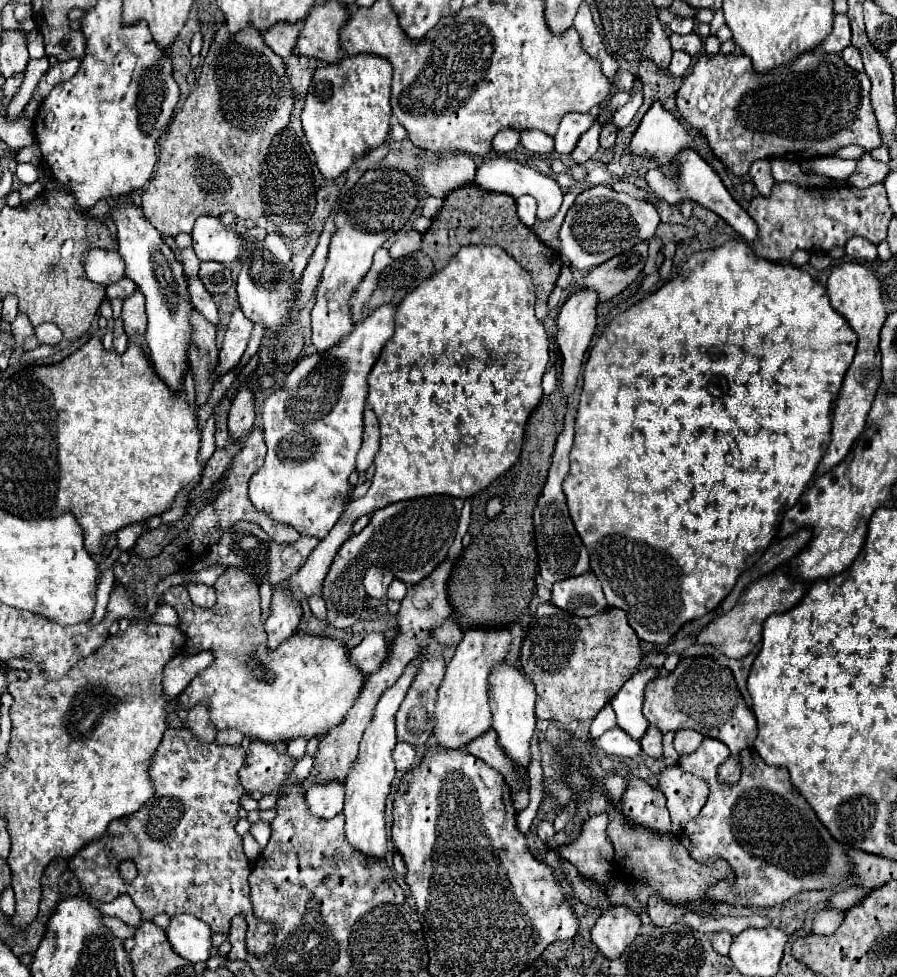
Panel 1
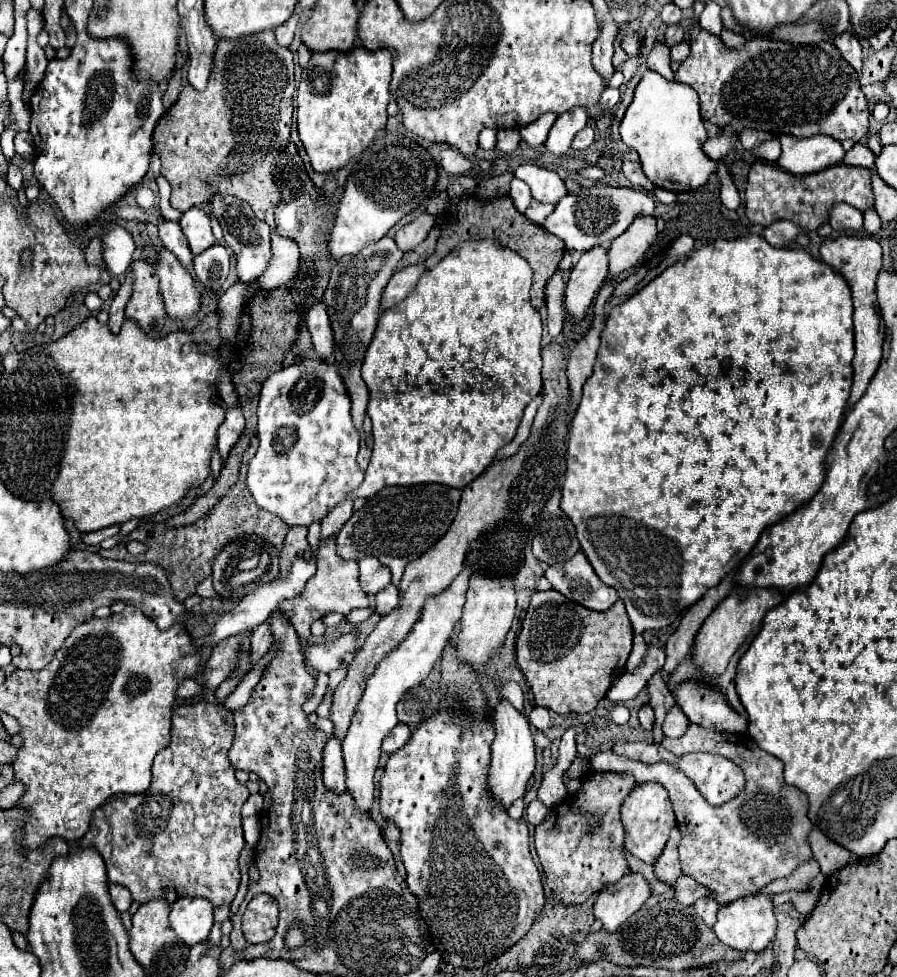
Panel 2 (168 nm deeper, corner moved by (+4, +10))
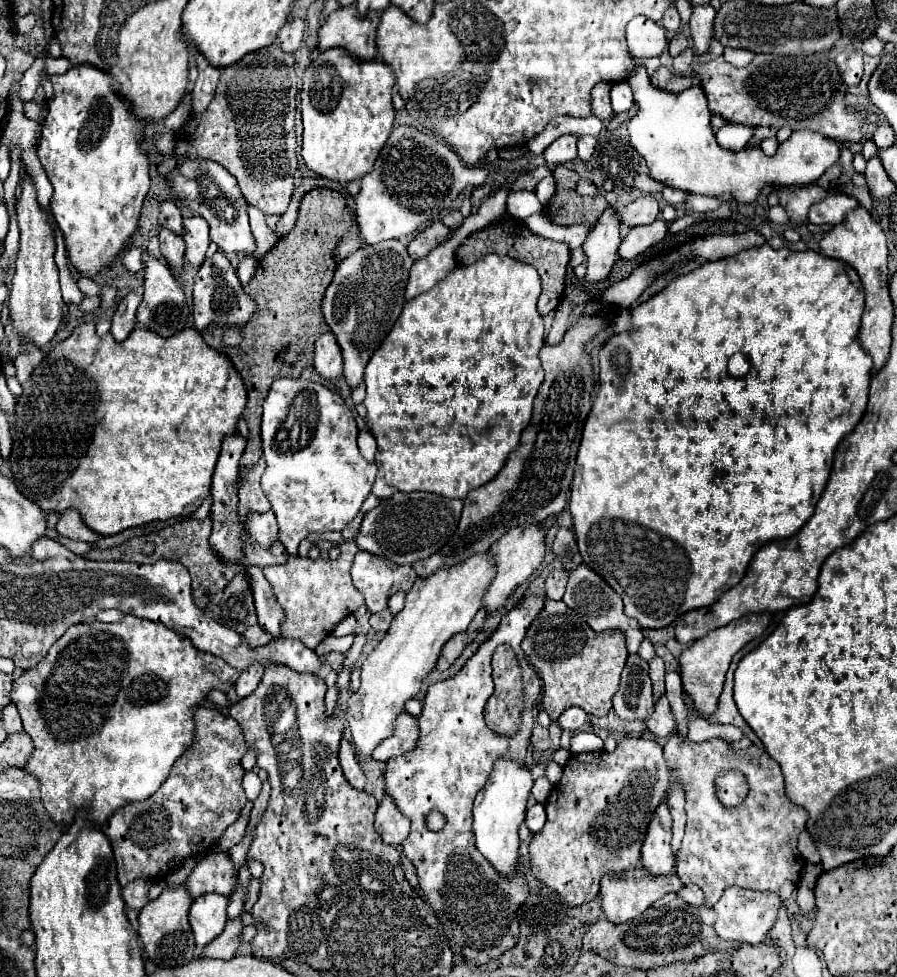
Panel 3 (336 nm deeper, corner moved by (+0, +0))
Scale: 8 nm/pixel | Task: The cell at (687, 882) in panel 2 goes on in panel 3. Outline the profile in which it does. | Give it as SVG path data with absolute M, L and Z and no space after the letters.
M635 867L623 873L607 873L601 877L601 897L603 897L603 913L611 923L625 923L633 917L639 917L647 907L651 907L659 897L681 889L681 879L675 873L669 875L651 875L645 867Z

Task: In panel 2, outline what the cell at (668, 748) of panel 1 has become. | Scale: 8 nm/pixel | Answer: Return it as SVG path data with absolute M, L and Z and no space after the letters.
M653 675L653 679L647 683L647 695L649 695L649 705L655 711L653 737L655 737L655 743L661 743L663 737L665 737L663 729L661 729L665 713L669 713L673 709L673 705L677 705L677 703L675 703L669 687L665 685L665 681L659 675Z

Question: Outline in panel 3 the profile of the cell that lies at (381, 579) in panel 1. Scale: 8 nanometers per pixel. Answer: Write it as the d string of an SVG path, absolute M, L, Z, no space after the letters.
M357 551L351 567L353 585L365 597L365 607L371 613L383 611L387 601L397 591L409 591L417 579L411 565L397 565L381 555Z

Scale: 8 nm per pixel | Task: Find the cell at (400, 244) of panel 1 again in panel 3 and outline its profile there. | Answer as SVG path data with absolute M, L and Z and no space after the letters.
M433 223L429 227L425 227L411 243L409 243L409 255L413 259L421 259L425 257L433 247L437 247L439 243L443 243L445 239L449 239L451 229L445 227L443 223Z

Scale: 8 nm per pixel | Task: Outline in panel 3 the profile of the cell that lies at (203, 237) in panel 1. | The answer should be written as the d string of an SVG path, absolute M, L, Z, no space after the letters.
M193 215L193 217L183 217L183 239L187 243L185 249L185 259L199 267L205 261L205 251L209 247L209 225L205 223L203 217Z

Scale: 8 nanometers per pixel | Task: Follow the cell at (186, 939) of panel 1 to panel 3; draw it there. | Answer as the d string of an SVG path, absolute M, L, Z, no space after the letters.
M207 893L193 901L189 911L189 923L193 927L195 943L199 949L203 949L223 931L227 923L227 905L229 897L219 893Z

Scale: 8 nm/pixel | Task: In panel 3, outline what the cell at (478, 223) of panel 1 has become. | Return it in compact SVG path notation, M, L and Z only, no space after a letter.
M505 219L501 223L493 223L473 235L469 235L457 249L457 261L459 261L459 265L471 265L487 253L509 255L517 261L525 261L525 263L533 265L543 279L543 293L539 297L539 313L547 315L557 309L557 305L563 297L563 291L565 291L565 275L567 275L567 263L569 263L569 247L565 243L541 239L541 237L533 235L521 221Z

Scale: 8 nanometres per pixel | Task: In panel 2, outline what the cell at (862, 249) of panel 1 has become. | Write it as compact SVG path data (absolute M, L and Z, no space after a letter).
M837 205L837 209L833 209L829 223L831 223L833 231L839 231L841 235L861 233L863 231L863 213L853 209L851 205Z

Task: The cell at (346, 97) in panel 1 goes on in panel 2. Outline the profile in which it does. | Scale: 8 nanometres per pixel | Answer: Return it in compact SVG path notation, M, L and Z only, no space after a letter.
M353 47L345 53L313 53L297 89L299 139L319 173L331 173L357 157L387 125L391 53Z

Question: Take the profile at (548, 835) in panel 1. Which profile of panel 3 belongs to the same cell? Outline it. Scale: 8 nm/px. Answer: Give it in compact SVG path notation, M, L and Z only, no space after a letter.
M535 803L533 807L527 809L525 825L527 825L533 833L537 833L537 831L545 825L545 819L547 819L547 815L545 815L545 805L543 805L543 803Z

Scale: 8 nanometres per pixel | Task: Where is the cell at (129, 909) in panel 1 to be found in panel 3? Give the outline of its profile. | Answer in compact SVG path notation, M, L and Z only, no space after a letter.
M135 879L127 887L123 887L123 901L127 909L143 909L149 901L151 879Z

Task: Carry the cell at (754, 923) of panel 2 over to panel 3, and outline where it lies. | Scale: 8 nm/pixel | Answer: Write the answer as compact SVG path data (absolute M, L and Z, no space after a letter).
M735 885L735 887L725 889L721 899L713 905L713 911L715 911L713 927L717 935L727 941L745 941L745 943L757 945L765 939L767 931L773 927L779 907L781 907L779 895L759 893L759 891L751 891L751 889L743 889Z

